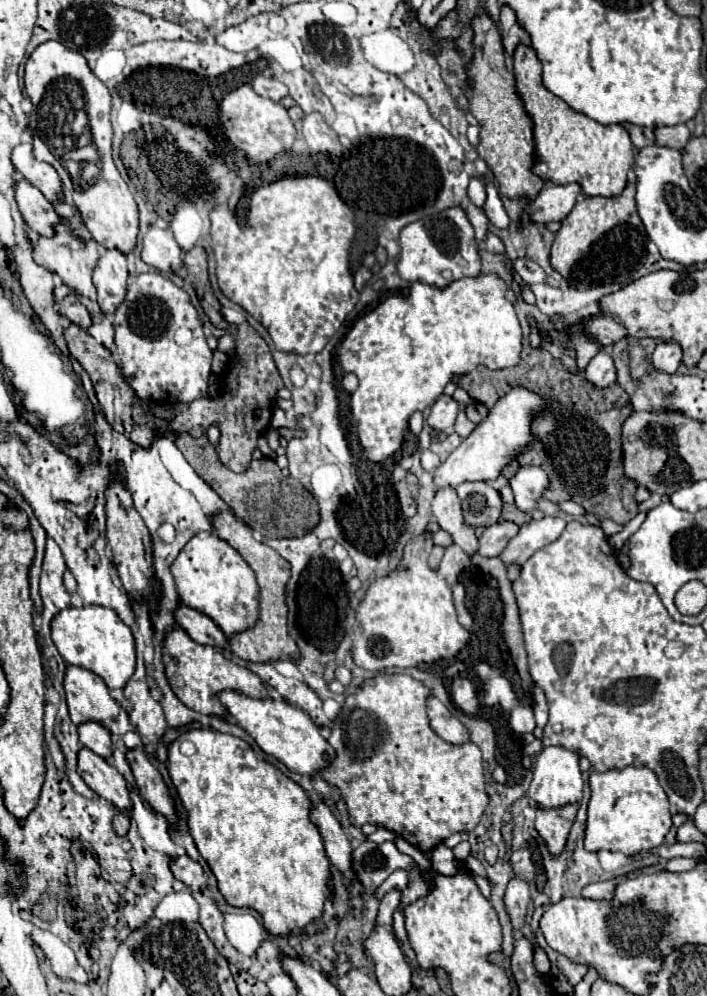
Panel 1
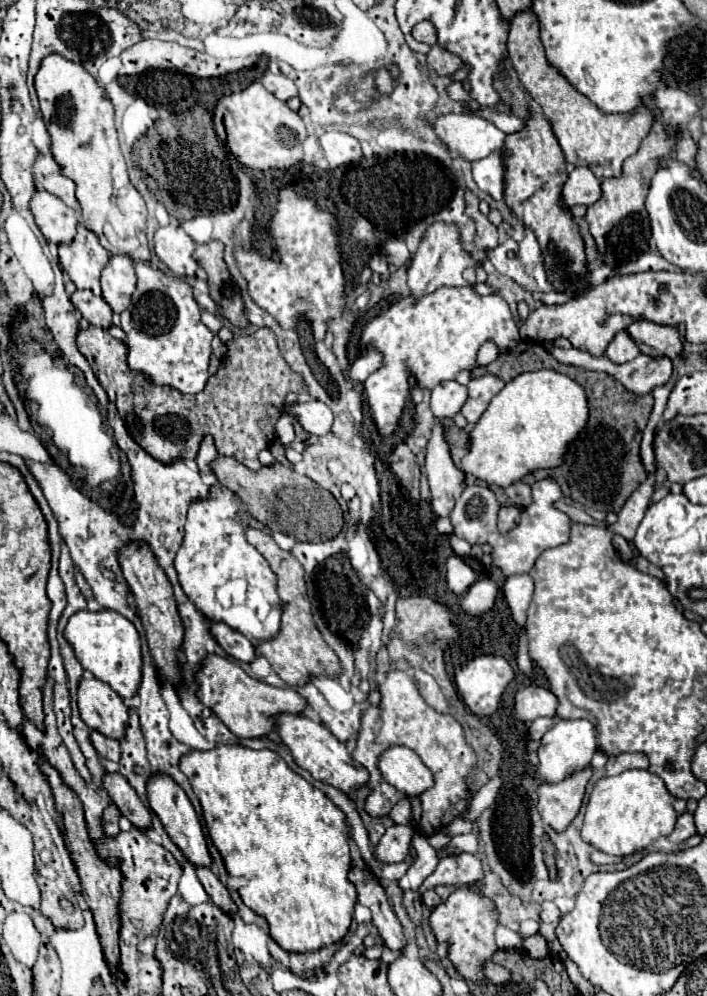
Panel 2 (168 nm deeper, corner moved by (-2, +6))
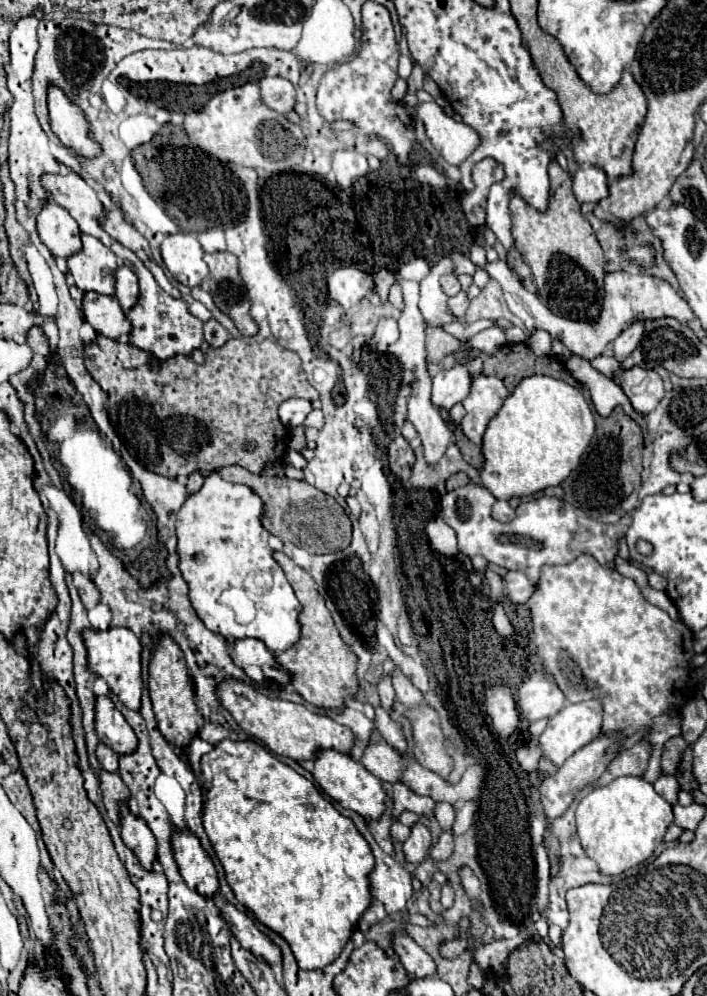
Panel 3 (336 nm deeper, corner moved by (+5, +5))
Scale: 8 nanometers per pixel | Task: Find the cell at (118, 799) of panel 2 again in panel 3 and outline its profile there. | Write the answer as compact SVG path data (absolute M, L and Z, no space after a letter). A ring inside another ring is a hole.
M119 801L119 819L121 819L121 837L125 841L125 845L139 857L143 869L151 869L153 867L153 859L155 859L155 837L151 833L151 829L147 827L147 823L133 815L129 805L125 801Z

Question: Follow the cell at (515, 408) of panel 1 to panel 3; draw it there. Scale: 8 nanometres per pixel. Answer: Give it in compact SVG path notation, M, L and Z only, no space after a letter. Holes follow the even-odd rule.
M531 375L521 379L521 383L507 395L497 415L491 417L483 435L483 469L481 469L481 483L497 497L497 499L511 499L533 495L543 491L545 487L559 485L573 469L579 465L583 451L587 449L591 437L595 433L595 421L591 409L583 397L583 393L561 381L547 375Z

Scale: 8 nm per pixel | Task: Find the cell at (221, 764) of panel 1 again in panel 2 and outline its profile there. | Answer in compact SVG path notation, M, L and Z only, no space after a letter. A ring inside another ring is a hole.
M224 744L224 746L218 746L214 750L204 750L204 752L194 750L194 752L186 754L186 756L182 756L180 770L188 776L192 788L194 788L194 794L198 796L198 800L202 804L204 820L206 820L206 826L208 826L208 834L210 834L214 846L218 848L218 852L222 854L222 860L226 864L228 874L244 876L244 880L246 880L244 888L238 890L242 900L244 900L244 904L248 908L256 910L256 914L268 918L270 936L288 952L318 952L318 948L324 948L328 944L340 942L348 934L348 928L350 928L350 922L352 922L352 916L354 916L354 904L356 904L356 898L358 898L356 886L348 878L348 872L352 868L352 856L350 856L350 844L348 844L350 826L346 824L346 814L338 806L334 806L332 800L322 790L314 788L300 774L290 770L280 754L276 754L276 752L268 750L268 748L252 750L252 748L246 748L246 746L240 746L240 744Z

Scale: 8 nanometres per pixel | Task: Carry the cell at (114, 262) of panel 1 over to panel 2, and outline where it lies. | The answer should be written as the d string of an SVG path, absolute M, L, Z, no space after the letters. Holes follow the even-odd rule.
M112 256L102 272L102 296L120 314L128 304L136 288L134 264L128 256Z

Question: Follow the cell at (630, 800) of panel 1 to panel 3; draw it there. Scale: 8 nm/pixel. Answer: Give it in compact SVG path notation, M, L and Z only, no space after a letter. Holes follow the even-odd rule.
M623 775L605 787L595 787L577 805L577 835L581 847L593 861L597 861L605 875L619 875L651 857L663 843L665 829L671 823L671 805L655 793L649 781L635 775Z

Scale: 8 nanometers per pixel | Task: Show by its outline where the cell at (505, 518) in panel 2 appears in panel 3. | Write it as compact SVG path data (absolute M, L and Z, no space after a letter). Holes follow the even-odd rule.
M503 499L495 501L495 505L493 505L493 519L501 521L501 523L507 523L513 517L515 517L515 509L511 509L507 501L503 501Z

